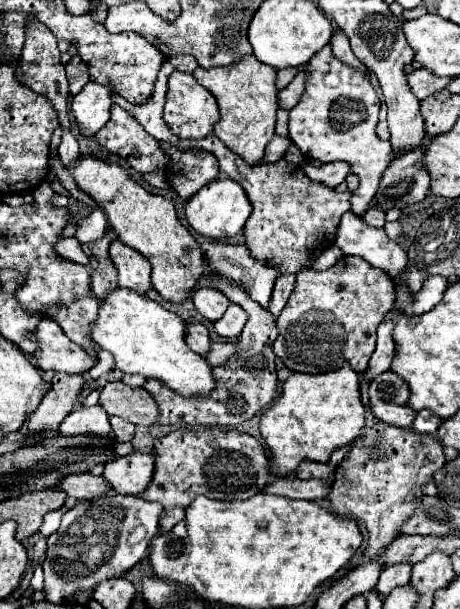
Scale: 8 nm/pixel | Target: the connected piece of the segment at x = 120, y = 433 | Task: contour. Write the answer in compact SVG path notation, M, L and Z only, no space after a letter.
M111 416L111 426L113 426L113 438L115 442L129 442L133 438L135 426L129 424L127 420L119 420L117 416Z

